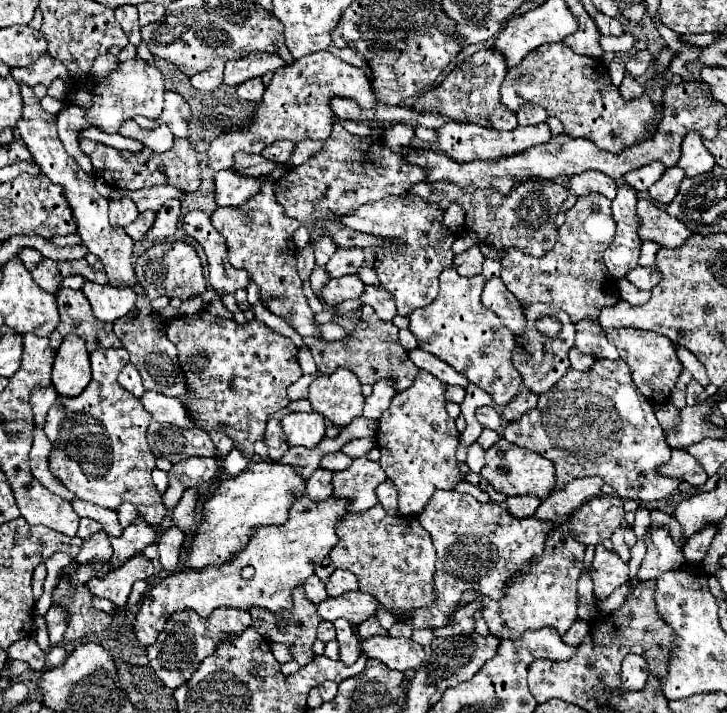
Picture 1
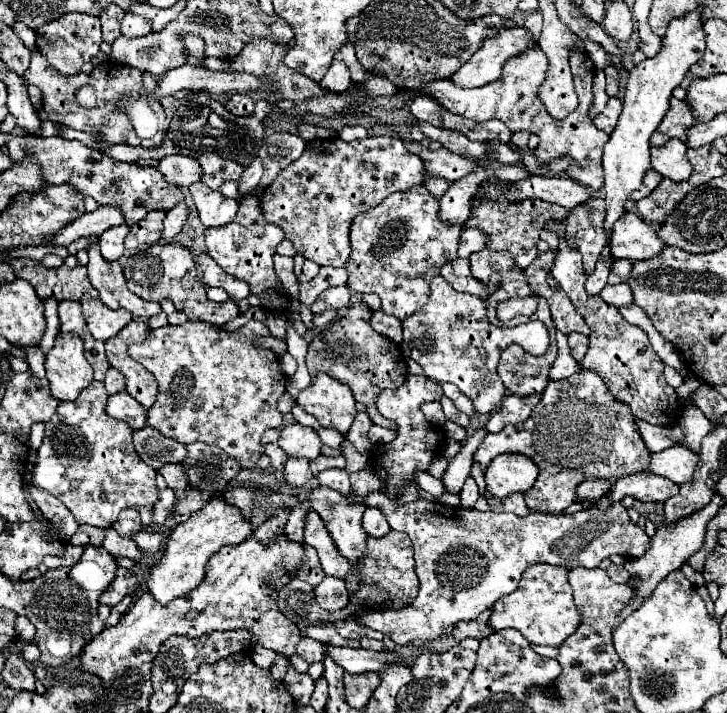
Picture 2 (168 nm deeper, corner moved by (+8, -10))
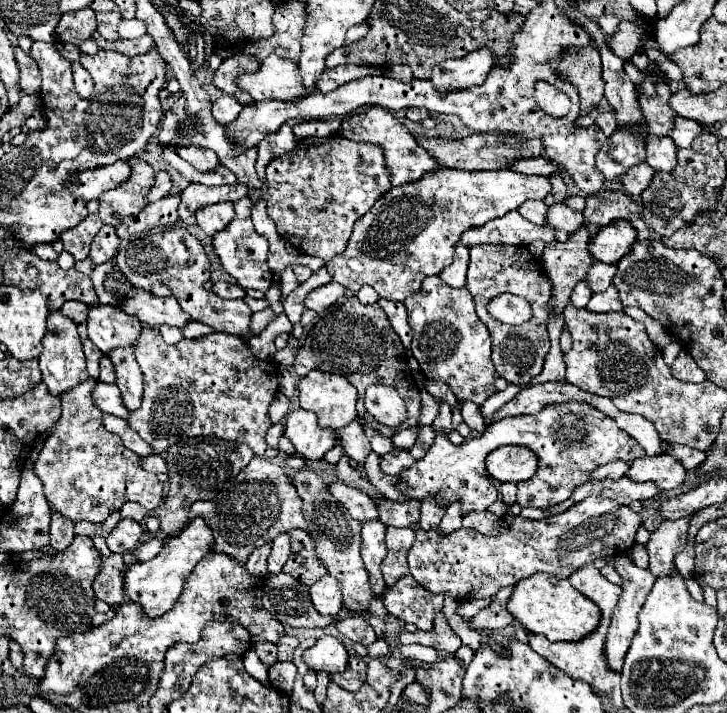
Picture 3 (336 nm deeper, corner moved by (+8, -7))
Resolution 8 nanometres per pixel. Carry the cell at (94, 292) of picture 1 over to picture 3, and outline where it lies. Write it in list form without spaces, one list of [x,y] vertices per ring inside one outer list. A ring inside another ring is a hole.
[[[95,305],[89,307],[87,329],[89,329],[89,339],[103,353],[109,353],[115,347],[135,345],[143,327],[137,317],[123,313],[119,307]]]

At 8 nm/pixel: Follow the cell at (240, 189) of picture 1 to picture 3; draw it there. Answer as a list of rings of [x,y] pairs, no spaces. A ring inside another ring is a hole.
[[[227,201],[227,203],[215,203],[215,205],[207,205],[207,207],[201,207],[197,213],[195,213],[195,219],[197,219],[197,225],[207,233],[207,235],[215,235],[217,231],[221,231],[223,227],[227,227],[233,219],[235,211],[233,211],[233,203]]]

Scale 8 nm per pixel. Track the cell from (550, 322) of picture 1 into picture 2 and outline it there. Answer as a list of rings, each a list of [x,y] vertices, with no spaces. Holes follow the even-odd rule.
[[[443,276],[431,280],[431,296],[417,314],[403,320],[403,340],[411,348],[411,358],[423,368],[423,374],[439,384],[451,382],[473,400],[479,414],[489,414],[501,406],[505,386],[497,374],[497,360],[501,350],[509,344],[519,344],[534,356],[541,356],[549,348],[547,328],[531,320],[519,328],[499,328],[487,322],[485,304],[481,298],[453,290]]]

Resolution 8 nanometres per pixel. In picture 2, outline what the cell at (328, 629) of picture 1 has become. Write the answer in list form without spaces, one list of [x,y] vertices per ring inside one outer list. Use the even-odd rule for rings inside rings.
[[[301,638],[301,642],[297,644],[297,654],[299,654],[307,664],[321,662],[323,656],[325,656],[325,652],[323,652],[323,642],[313,640],[313,638]]]

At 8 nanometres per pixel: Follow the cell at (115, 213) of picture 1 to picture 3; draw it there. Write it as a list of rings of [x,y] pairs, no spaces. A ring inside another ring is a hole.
[[[105,225],[93,239],[91,243],[91,251],[89,251],[89,257],[93,259],[93,263],[107,263],[111,261],[117,251],[119,251],[119,237],[115,233],[115,227],[111,225]]]

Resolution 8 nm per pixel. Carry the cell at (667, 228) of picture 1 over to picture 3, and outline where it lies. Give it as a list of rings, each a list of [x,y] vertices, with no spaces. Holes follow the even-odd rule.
[[[619,219],[609,223],[597,235],[591,237],[589,251],[597,261],[617,263],[631,251],[635,243],[637,243],[637,229],[629,221]]]

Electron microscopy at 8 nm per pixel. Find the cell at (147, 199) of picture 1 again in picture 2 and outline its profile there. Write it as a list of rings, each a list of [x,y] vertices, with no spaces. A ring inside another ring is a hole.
[[[99,206],[95,212],[87,212],[81,218],[77,218],[77,222],[71,222],[65,230],[57,232],[57,240],[53,238],[51,246],[69,246],[71,242],[75,242],[81,236],[91,236],[91,234],[101,234],[111,226],[123,224],[123,216],[119,210],[115,208],[107,208],[107,206]]]

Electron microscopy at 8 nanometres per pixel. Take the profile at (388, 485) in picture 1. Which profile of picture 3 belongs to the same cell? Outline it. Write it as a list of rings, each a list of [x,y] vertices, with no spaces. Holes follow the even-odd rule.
[[[375,519],[375,521],[367,521],[363,523],[361,529],[361,539],[363,539],[363,547],[361,547],[361,555],[363,555],[363,563],[369,571],[369,581],[371,581],[371,589],[381,595],[385,591],[385,581],[381,577],[381,561],[387,555],[387,547],[385,547],[385,525]]]

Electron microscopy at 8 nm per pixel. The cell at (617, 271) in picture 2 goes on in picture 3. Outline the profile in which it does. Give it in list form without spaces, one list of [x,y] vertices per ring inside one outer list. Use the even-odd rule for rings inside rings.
[[[597,261],[597,263],[593,263],[593,267],[587,273],[585,281],[591,285],[593,293],[601,293],[601,291],[607,291],[607,287],[611,285],[615,273],[617,273],[615,265],[605,265],[605,263]]]

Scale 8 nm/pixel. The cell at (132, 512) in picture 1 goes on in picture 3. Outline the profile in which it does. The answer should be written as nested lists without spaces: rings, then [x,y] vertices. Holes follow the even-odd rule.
[[[129,501],[129,503],[125,503],[125,505],[121,507],[121,517],[125,517],[125,519],[133,519],[133,521],[137,521],[137,523],[143,523],[145,517],[147,517],[147,509],[141,507],[139,503]]]

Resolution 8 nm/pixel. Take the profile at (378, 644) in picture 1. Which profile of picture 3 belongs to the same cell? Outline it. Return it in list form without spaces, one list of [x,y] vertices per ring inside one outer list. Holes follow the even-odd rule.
[[[323,635],[315,641],[313,647],[305,649],[303,659],[309,669],[313,671],[327,671],[327,673],[341,673],[347,669],[349,653],[345,645],[331,635]]]

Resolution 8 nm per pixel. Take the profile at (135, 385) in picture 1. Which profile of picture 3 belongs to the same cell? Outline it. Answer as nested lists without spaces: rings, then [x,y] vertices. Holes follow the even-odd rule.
[[[103,355],[101,359],[101,375],[99,375],[99,381],[103,383],[115,383],[115,371],[113,371],[113,363],[107,355]]]

